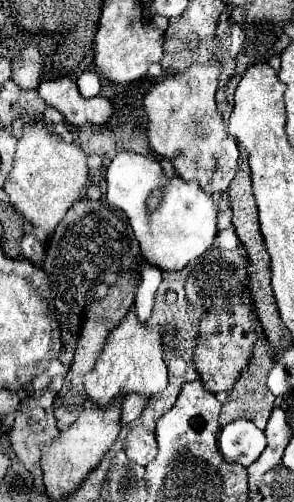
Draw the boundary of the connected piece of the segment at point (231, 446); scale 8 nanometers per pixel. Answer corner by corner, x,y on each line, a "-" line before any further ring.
236,419
222,427
218,447
228,461
248,467
264,451
266,437
264,431
260,431
252,421

